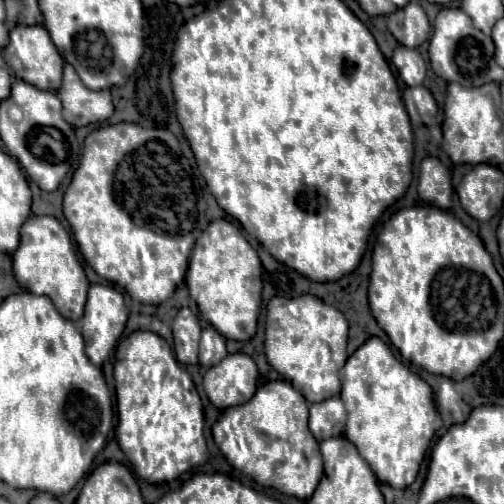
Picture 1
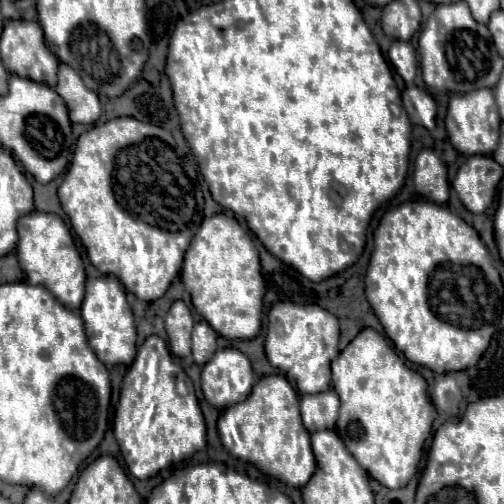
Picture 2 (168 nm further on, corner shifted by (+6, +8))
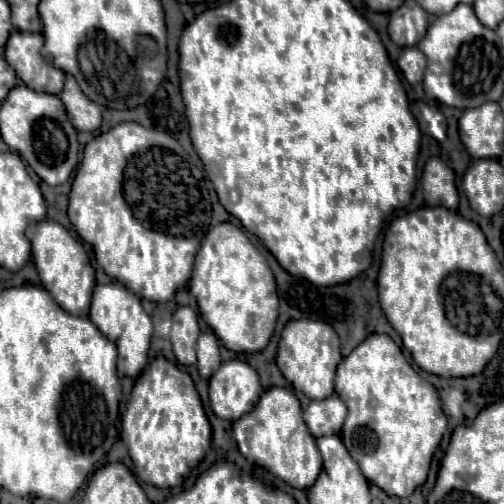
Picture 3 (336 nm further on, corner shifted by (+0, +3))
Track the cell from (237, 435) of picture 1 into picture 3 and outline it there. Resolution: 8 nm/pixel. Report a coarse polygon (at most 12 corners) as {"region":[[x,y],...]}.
{"region":[[264,391],[234,423],[244,457],[310,489],[322,469],[300,401]]}

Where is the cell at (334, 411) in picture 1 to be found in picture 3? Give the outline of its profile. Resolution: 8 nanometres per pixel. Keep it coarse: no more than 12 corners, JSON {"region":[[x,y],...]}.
{"region":[[338,395],[310,401],[304,421],[314,437],[340,433]]}

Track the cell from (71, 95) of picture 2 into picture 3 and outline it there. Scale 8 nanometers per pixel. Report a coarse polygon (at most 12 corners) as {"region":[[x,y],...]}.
{"region":[[66,75],[60,99],[78,131],[96,131],[100,107],[82,97],[74,77]]}

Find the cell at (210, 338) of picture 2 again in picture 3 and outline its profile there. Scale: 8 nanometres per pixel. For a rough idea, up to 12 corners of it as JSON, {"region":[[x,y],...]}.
{"region":[[214,333],[198,339],[198,373],[208,379],[220,367]]}

